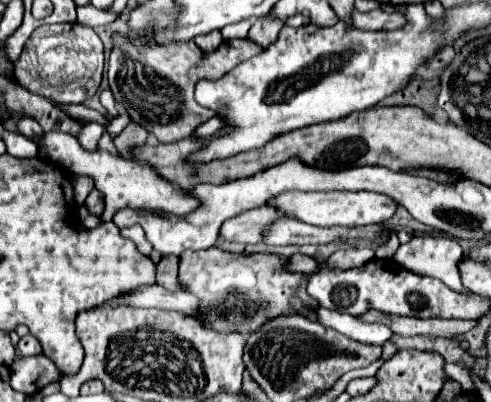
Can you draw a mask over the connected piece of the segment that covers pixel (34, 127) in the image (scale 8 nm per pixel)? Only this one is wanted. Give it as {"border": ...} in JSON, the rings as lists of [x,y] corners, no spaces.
{"border":[[[20,116],[18,118],[18,132],[22,132],[26,138],[34,138],[34,136],[42,134],[44,130],[40,128],[40,124],[32,116]]]}

